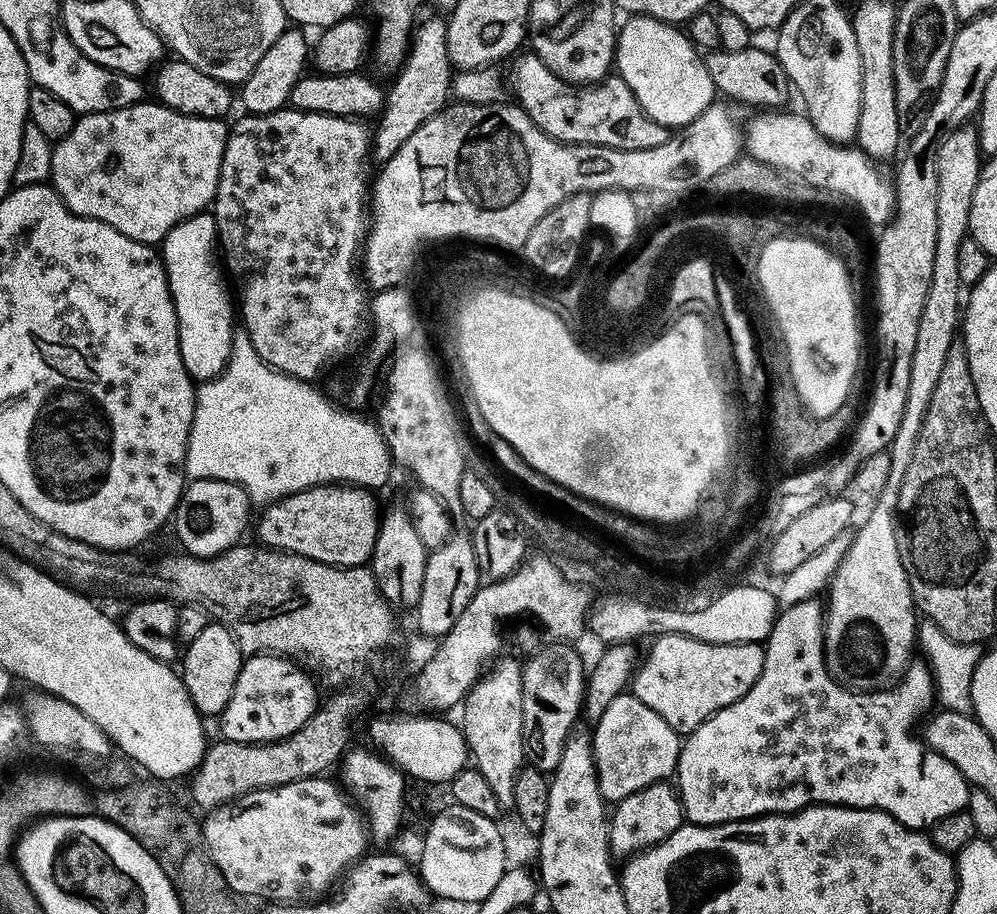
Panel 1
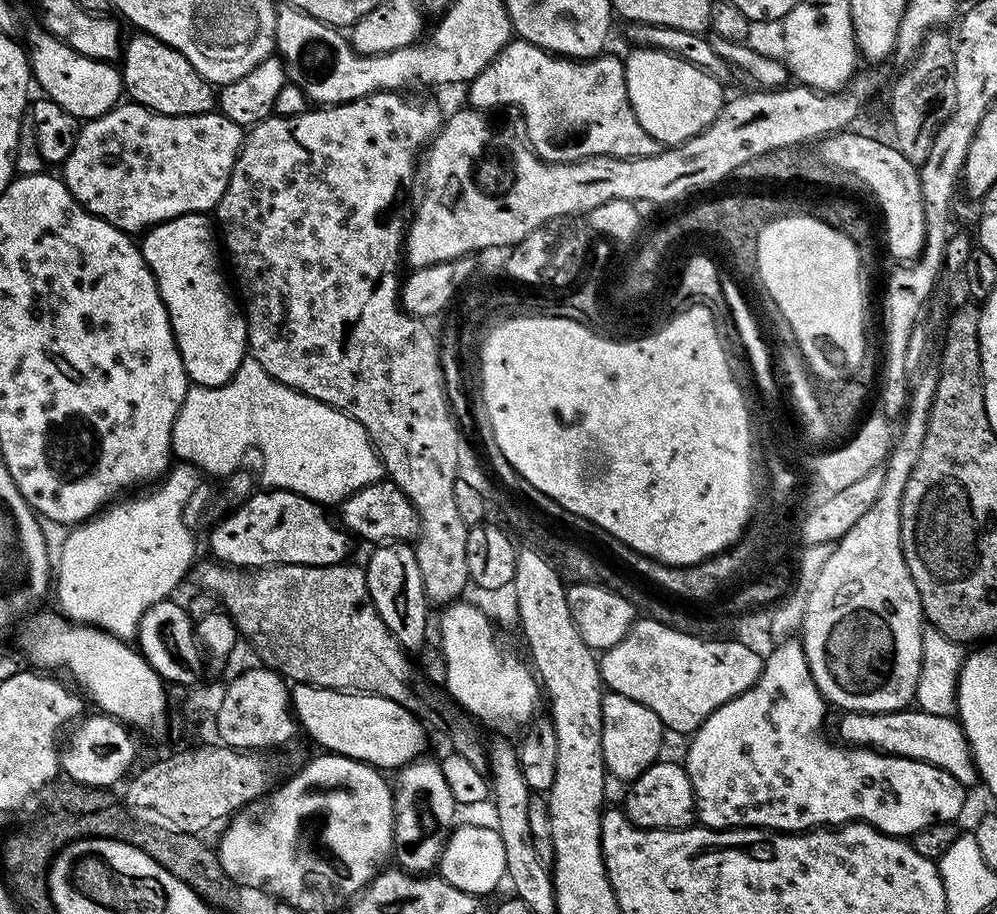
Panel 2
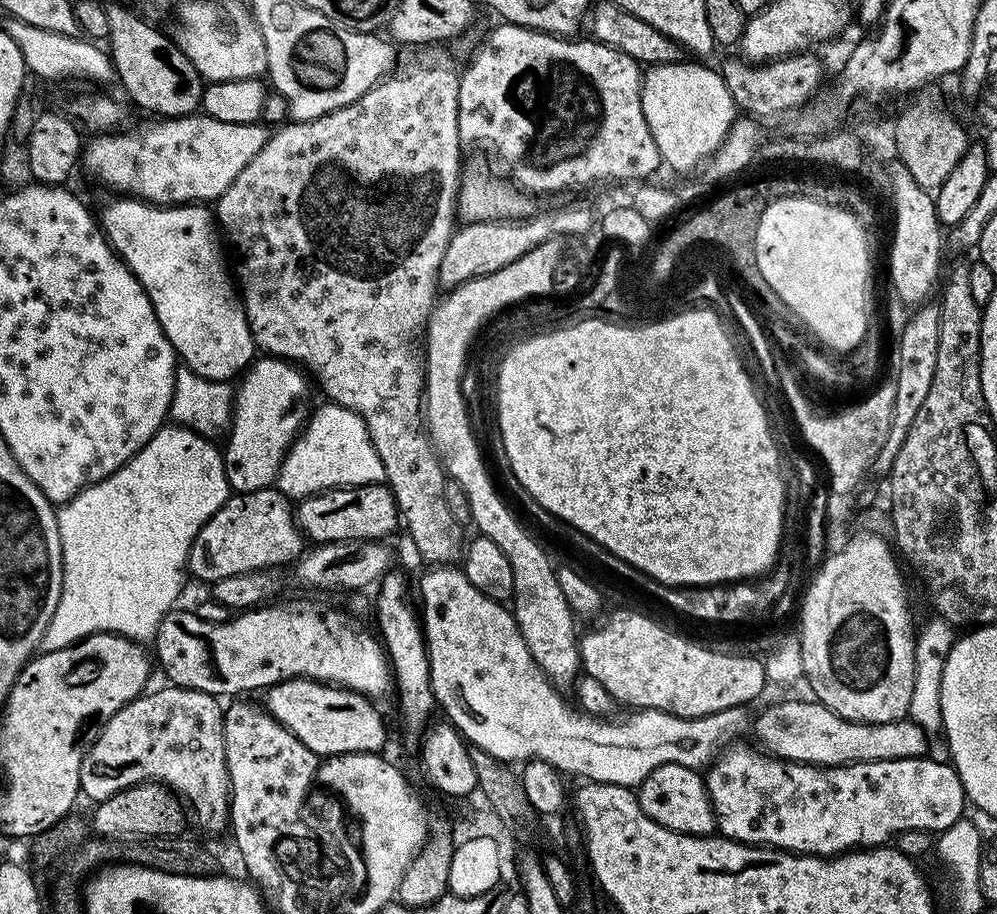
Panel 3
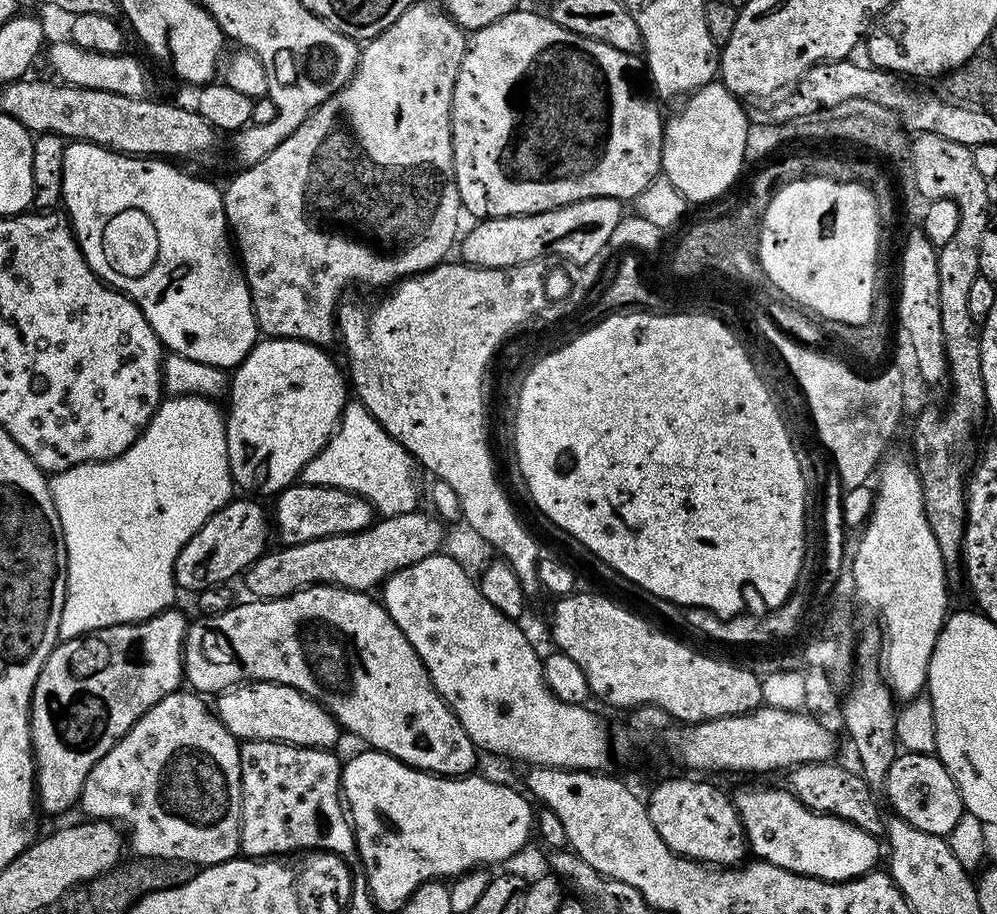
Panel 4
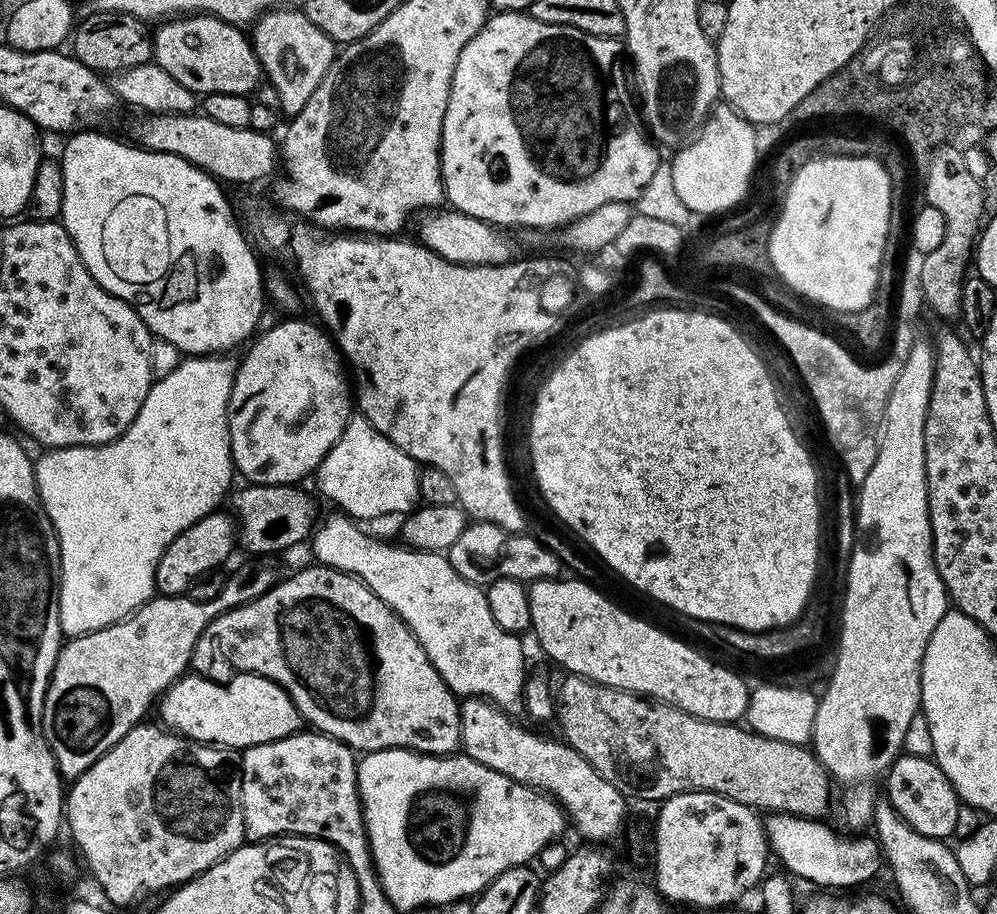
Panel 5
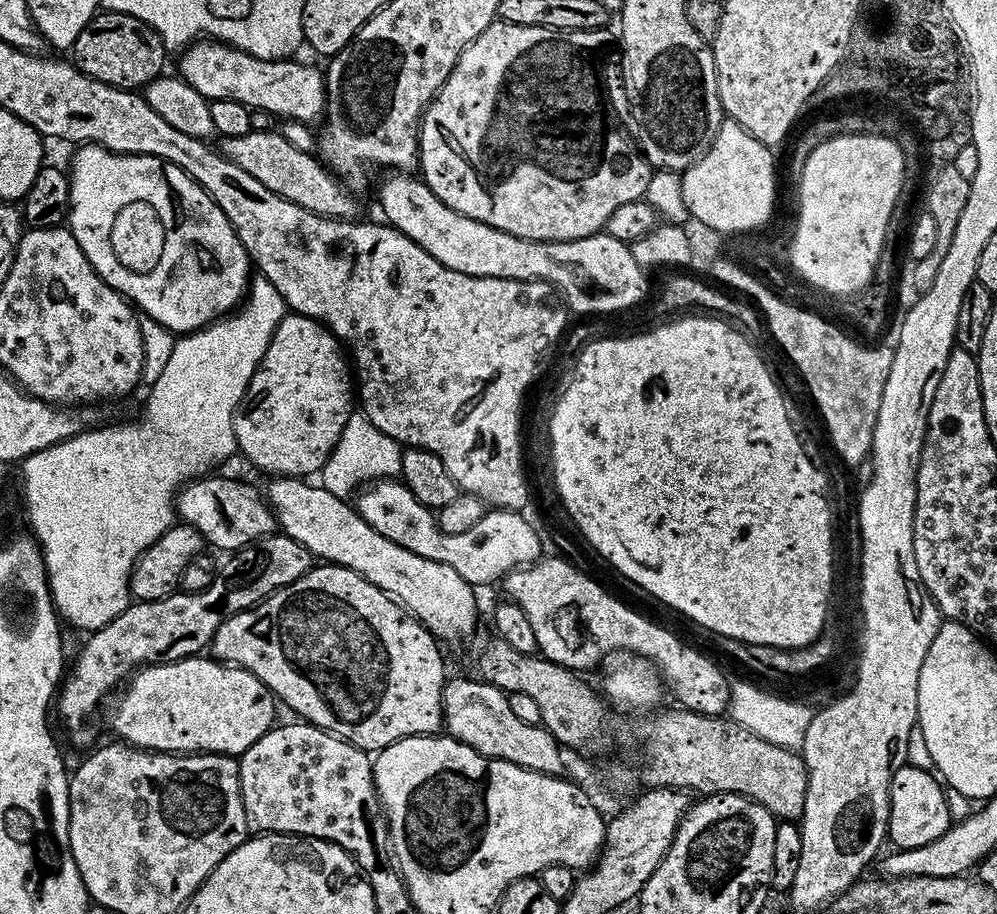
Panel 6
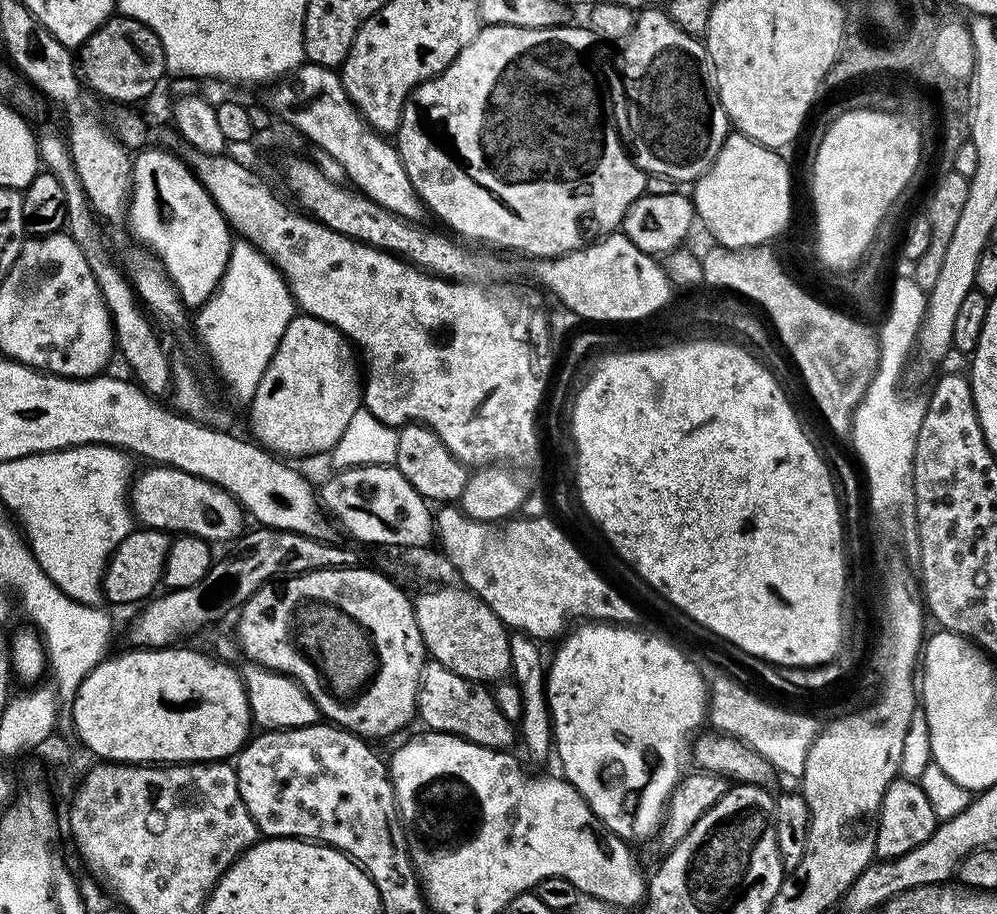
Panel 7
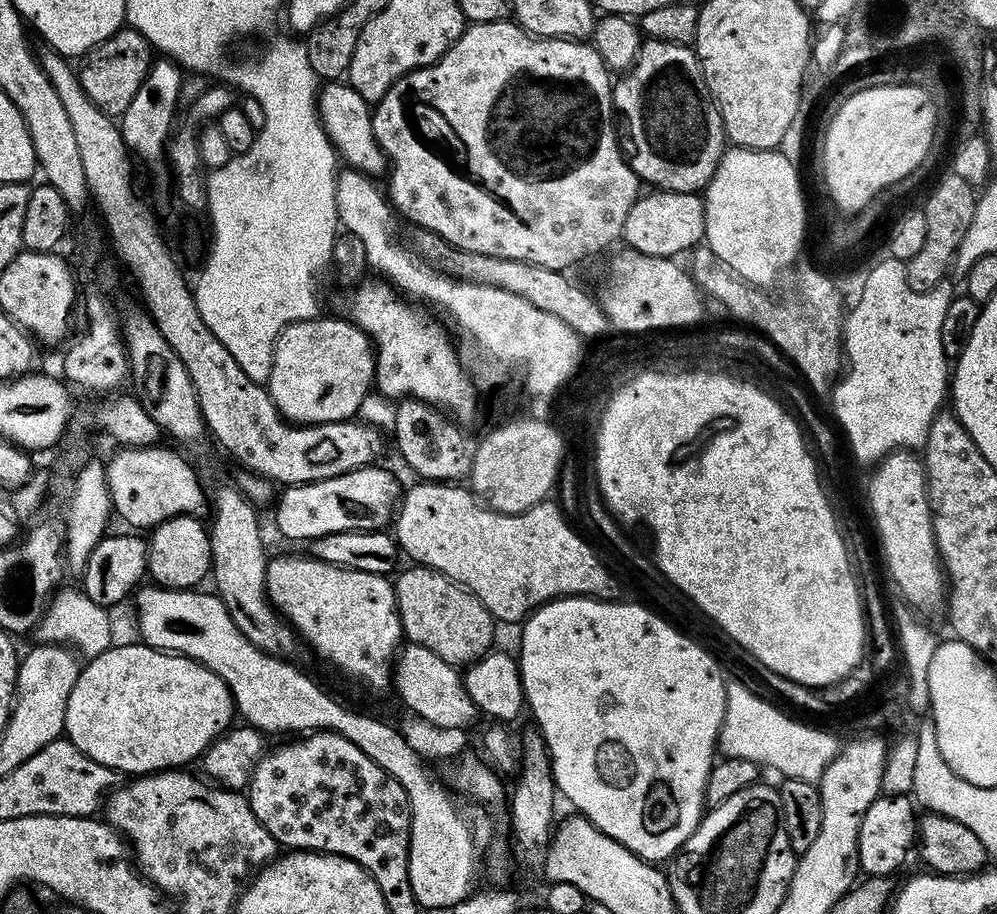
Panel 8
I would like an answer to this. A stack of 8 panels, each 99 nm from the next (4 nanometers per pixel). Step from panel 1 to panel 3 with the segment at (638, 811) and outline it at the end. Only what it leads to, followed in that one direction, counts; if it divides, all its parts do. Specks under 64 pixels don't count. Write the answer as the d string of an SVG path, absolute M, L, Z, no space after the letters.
M677 764L658 766L639 784L638 799L646 815L666 830L681 832L683 836L711 836L717 831L708 785L697 769Z

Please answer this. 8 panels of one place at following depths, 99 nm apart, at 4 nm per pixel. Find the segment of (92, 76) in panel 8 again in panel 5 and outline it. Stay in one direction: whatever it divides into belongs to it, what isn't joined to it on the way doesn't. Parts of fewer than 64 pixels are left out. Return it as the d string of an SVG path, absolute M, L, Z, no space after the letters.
M92 10L84 21L75 25L70 37L71 55L82 61L90 70L98 74L125 72L134 66L142 66L153 59L153 33L143 19L131 16L129 12L102 12Z

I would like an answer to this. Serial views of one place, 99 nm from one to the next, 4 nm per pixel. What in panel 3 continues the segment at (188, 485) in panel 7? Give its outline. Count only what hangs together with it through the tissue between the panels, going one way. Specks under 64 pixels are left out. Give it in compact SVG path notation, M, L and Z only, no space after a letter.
M384 482L379 484L359 484L353 488L329 488L327 492L318 492L314 496L305 496L303 500L295 505L294 515L296 523L300 526L300 531L304 533L309 541L315 542L316 544L347 544L353 540L378 540L384 542L389 539L387 536L390 535L396 527L401 527L402 524L402 513L398 510L394 494L387 483Z

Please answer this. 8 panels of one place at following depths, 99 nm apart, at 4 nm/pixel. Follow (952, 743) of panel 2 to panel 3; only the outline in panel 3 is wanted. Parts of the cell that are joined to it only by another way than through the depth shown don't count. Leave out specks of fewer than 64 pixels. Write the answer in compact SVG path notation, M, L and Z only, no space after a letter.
M815 699L784 700L760 712L756 720L759 747L769 756L814 764L822 768L841 768L843 764L869 764L879 760L905 760L923 757L926 733L922 726L907 718L885 724L863 724L834 714Z

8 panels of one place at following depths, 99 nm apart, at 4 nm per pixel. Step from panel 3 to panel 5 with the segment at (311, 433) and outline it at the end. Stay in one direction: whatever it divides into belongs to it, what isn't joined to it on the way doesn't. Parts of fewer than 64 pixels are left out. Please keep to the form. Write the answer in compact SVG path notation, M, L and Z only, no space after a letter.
M356 414L316 469L314 481L320 487L321 494L340 507L337 509L343 510L357 522L365 522L364 520L376 520L379 516L399 517L413 511L421 503L420 473L417 461L407 456L398 446L394 446L394 442L387 440L363 414Z

